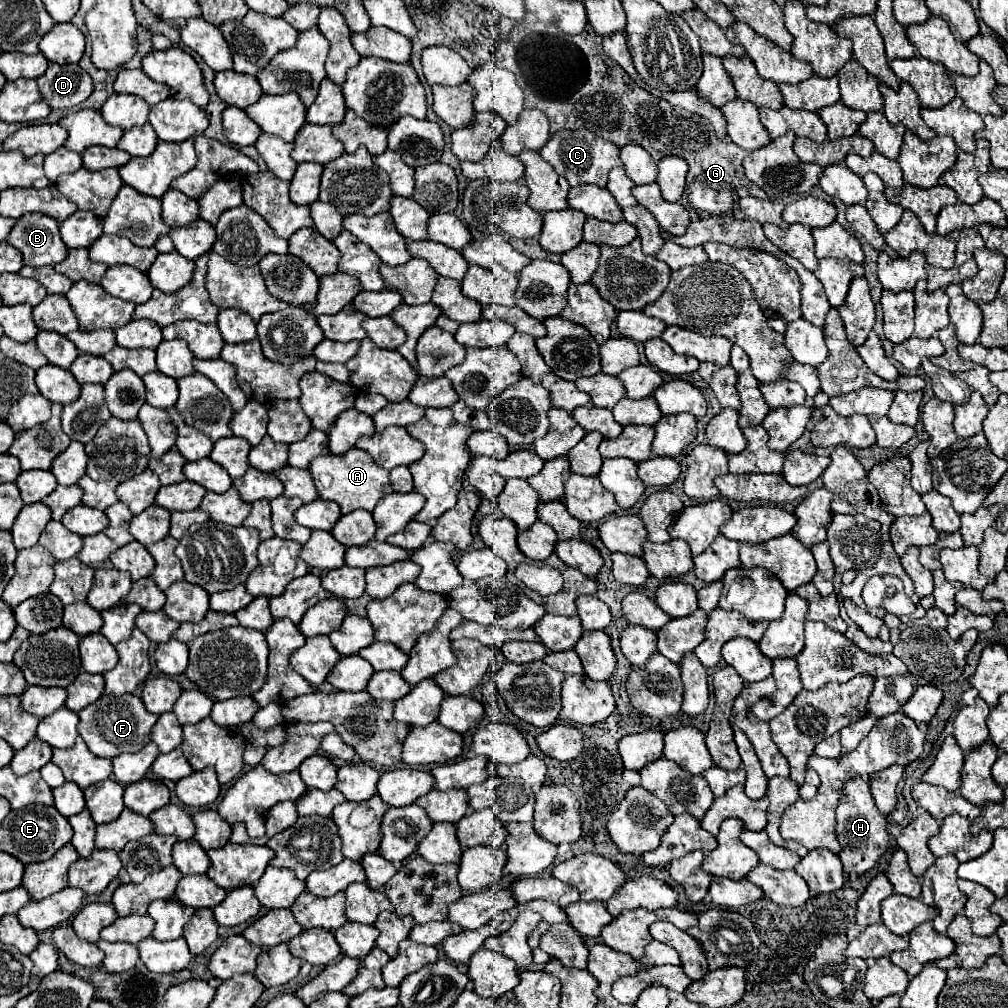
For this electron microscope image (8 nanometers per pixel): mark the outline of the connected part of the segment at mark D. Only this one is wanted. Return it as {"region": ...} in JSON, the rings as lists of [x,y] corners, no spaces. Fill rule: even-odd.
{"region":[[[48,63],[48,71],[38,77],[38,89],[52,109],[64,109],[88,99],[94,85],[90,75],[78,63]]]}

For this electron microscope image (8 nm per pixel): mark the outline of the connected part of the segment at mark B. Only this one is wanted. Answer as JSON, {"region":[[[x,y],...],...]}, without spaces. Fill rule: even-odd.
{"region":[[[40,213],[22,215],[8,237],[8,245],[16,247],[24,255],[24,265],[32,267],[56,265],[68,255],[58,233],[58,221]]]}

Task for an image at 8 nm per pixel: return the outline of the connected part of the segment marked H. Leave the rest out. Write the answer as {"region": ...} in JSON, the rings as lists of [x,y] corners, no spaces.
{"region":[[[860,777],[848,781],[844,795],[846,797],[844,801],[840,801],[838,807],[838,841],[842,845],[840,859],[848,875],[862,875],[870,871],[878,863],[878,859],[888,851],[888,843],[890,843],[888,821],[874,805],[868,781]]]}

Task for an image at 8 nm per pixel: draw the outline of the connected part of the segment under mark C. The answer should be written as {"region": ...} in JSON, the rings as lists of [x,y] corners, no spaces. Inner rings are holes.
{"region":[[[576,129],[576,131],[558,131],[550,137],[550,141],[540,149],[540,155],[562,175],[568,179],[572,187],[592,183],[598,187],[606,187],[608,183],[608,173],[614,167],[622,167],[620,159],[620,149],[614,143],[608,143],[590,131]]]}

